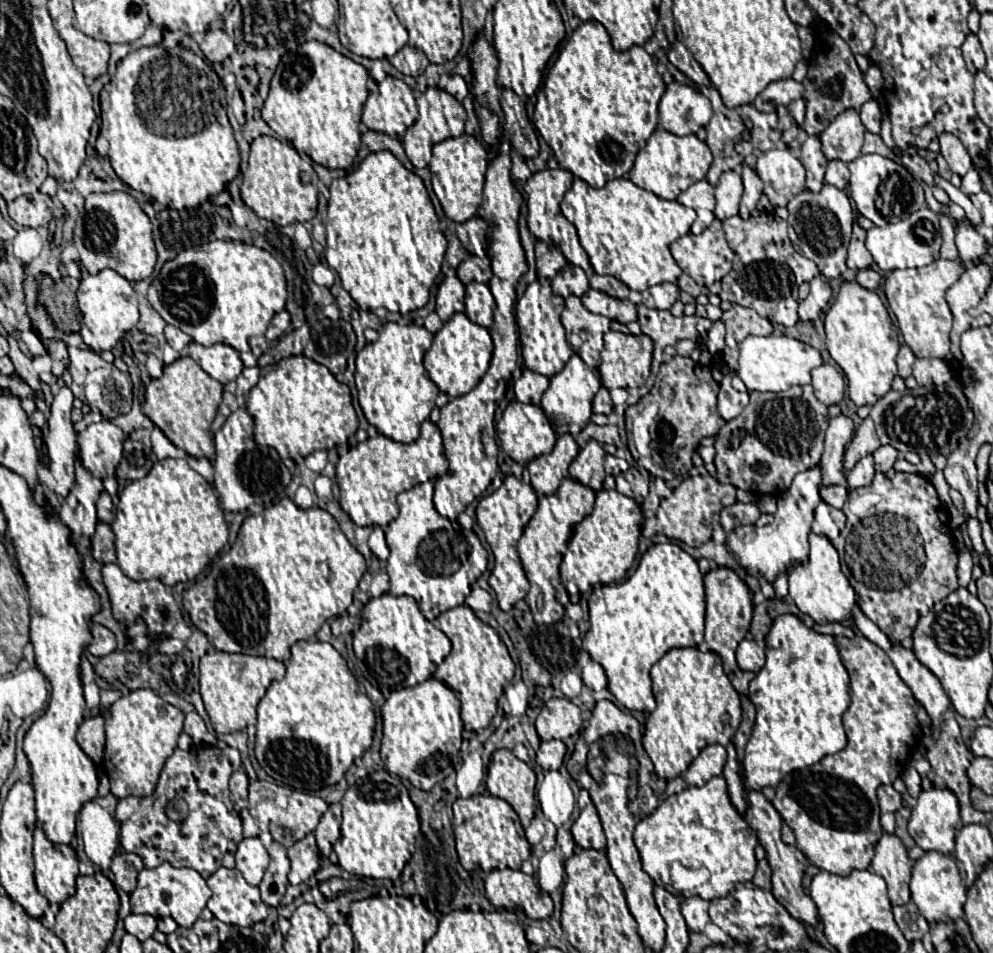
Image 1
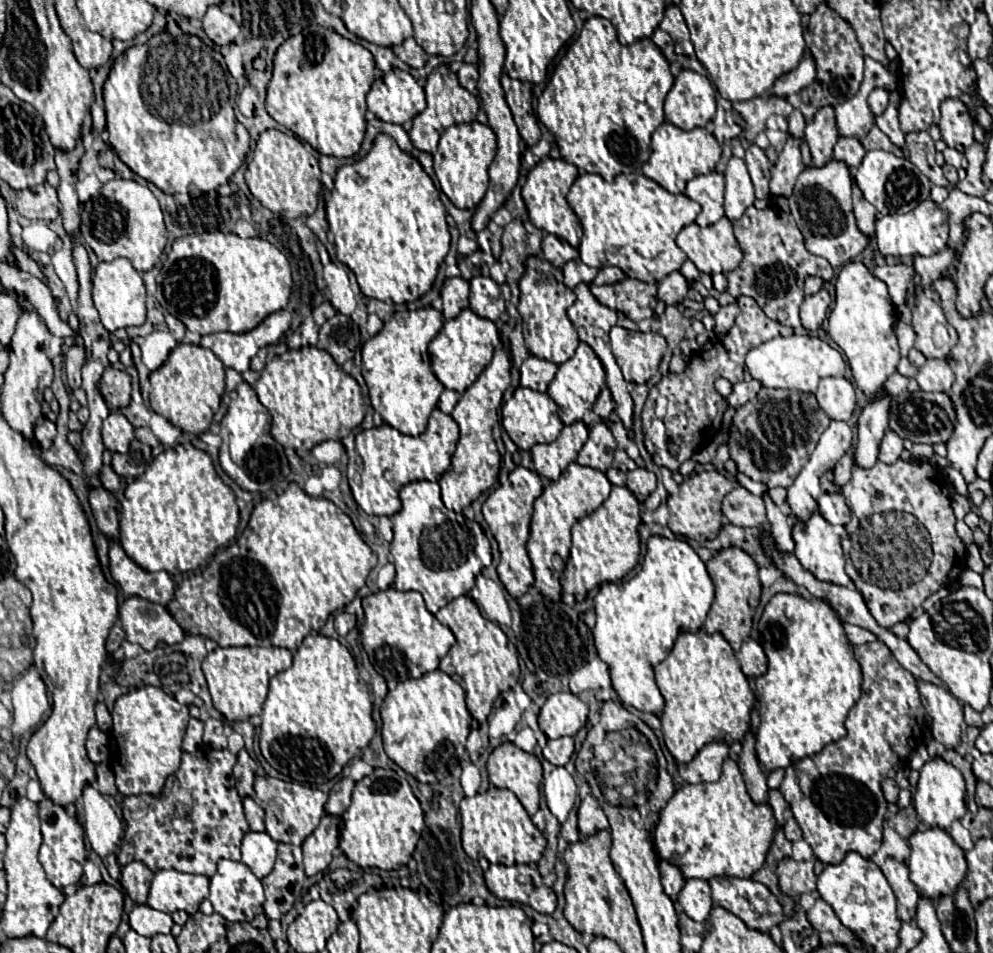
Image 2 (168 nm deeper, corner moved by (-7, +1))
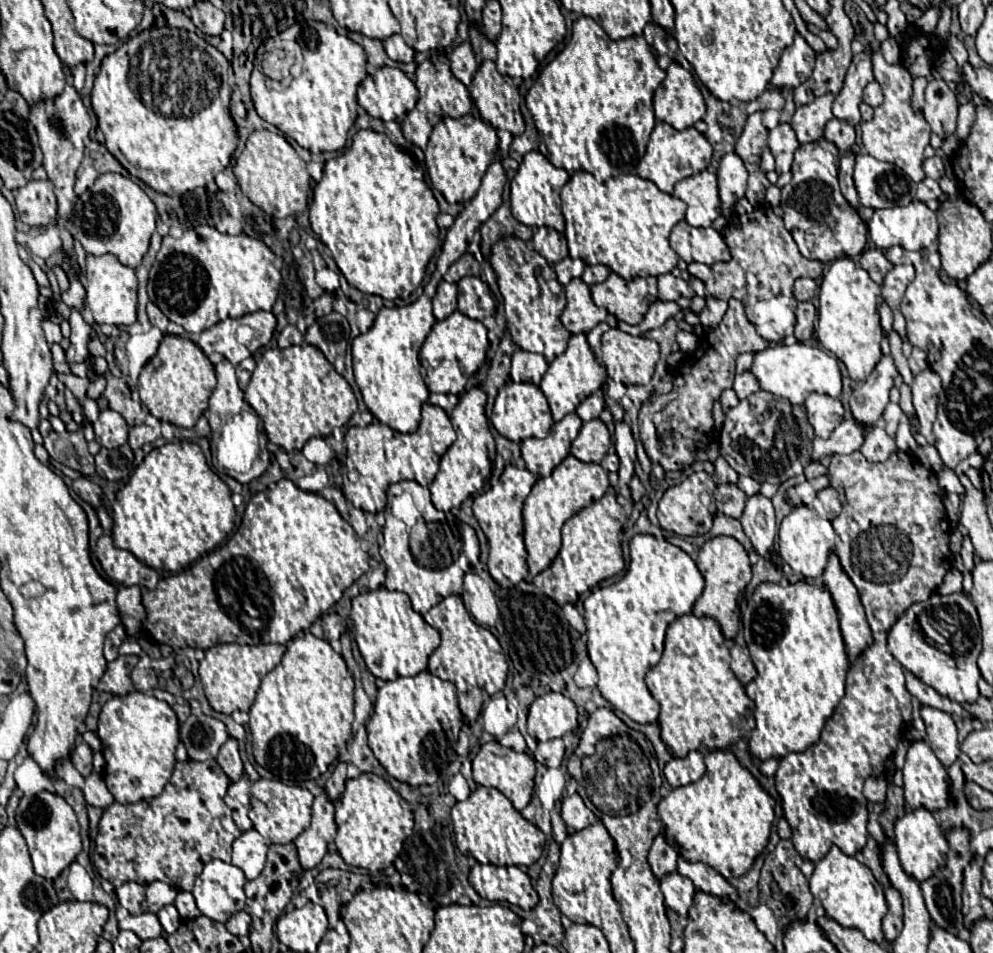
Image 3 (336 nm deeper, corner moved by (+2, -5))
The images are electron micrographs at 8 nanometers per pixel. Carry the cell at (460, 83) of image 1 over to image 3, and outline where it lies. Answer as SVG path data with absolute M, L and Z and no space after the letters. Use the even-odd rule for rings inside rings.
M463 42L459 46L455 46L453 56L451 56L451 70L453 74L467 86L477 70L477 58L471 50L471 42Z

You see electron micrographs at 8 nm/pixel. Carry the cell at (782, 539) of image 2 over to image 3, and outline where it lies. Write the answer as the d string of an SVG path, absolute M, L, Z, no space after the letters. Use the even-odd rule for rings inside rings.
M739 476L737 484L739 484L739 488L741 488L747 496L753 496L753 494L759 492L759 482L753 480L753 478L749 478L749 476Z

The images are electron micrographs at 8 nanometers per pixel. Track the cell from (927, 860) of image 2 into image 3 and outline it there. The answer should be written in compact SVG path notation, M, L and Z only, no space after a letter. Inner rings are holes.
M925 808L909 810L909 812L905 812L903 818L897 818L897 822L895 822L895 846L897 846L897 854L899 854L903 870L919 882L933 876L935 870L945 864L945 854L949 850L947 838L943 836L935 816Z

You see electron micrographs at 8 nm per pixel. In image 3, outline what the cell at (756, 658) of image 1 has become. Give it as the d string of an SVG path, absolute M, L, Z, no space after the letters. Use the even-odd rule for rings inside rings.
M737 644L731 646L731 670L735 672L735 676L739 678L739 682L745 686L751 680L755 680L757 670L749 658L749 652Z

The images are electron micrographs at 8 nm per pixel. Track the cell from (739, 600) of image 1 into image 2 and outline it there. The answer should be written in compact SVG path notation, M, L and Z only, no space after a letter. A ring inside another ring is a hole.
M726 548L714 554L714 558L706 564L708 574L716 586L716 598L708 612L708 618L704 622L704 630L708 634L720 632L732 646L734 652L742 646L742 642L750 636L752 630L752 616L760 602L760 580L758 580L758 566L754 560L738 550L738 548Z

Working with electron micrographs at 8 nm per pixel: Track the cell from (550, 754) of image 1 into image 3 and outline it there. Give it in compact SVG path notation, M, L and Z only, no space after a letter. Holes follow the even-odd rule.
M561 738L539 742L533 757L536 762L547 768L559 768L565 756L565 746Z

